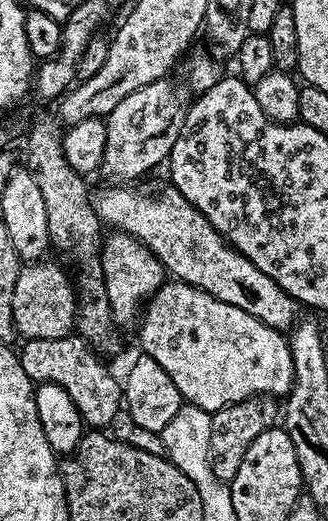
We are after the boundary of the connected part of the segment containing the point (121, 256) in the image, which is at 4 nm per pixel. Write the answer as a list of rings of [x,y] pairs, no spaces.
[[[110,231],[101,246],[101,265],[107,286],[107,298],[111,302],[113,321],[118,329],[125,330],[128,324],[136,325],[142,315],[142,305],[162,284],[166,283],[165,267],[158,262],[154,252],[146,244],[125,232]]]

